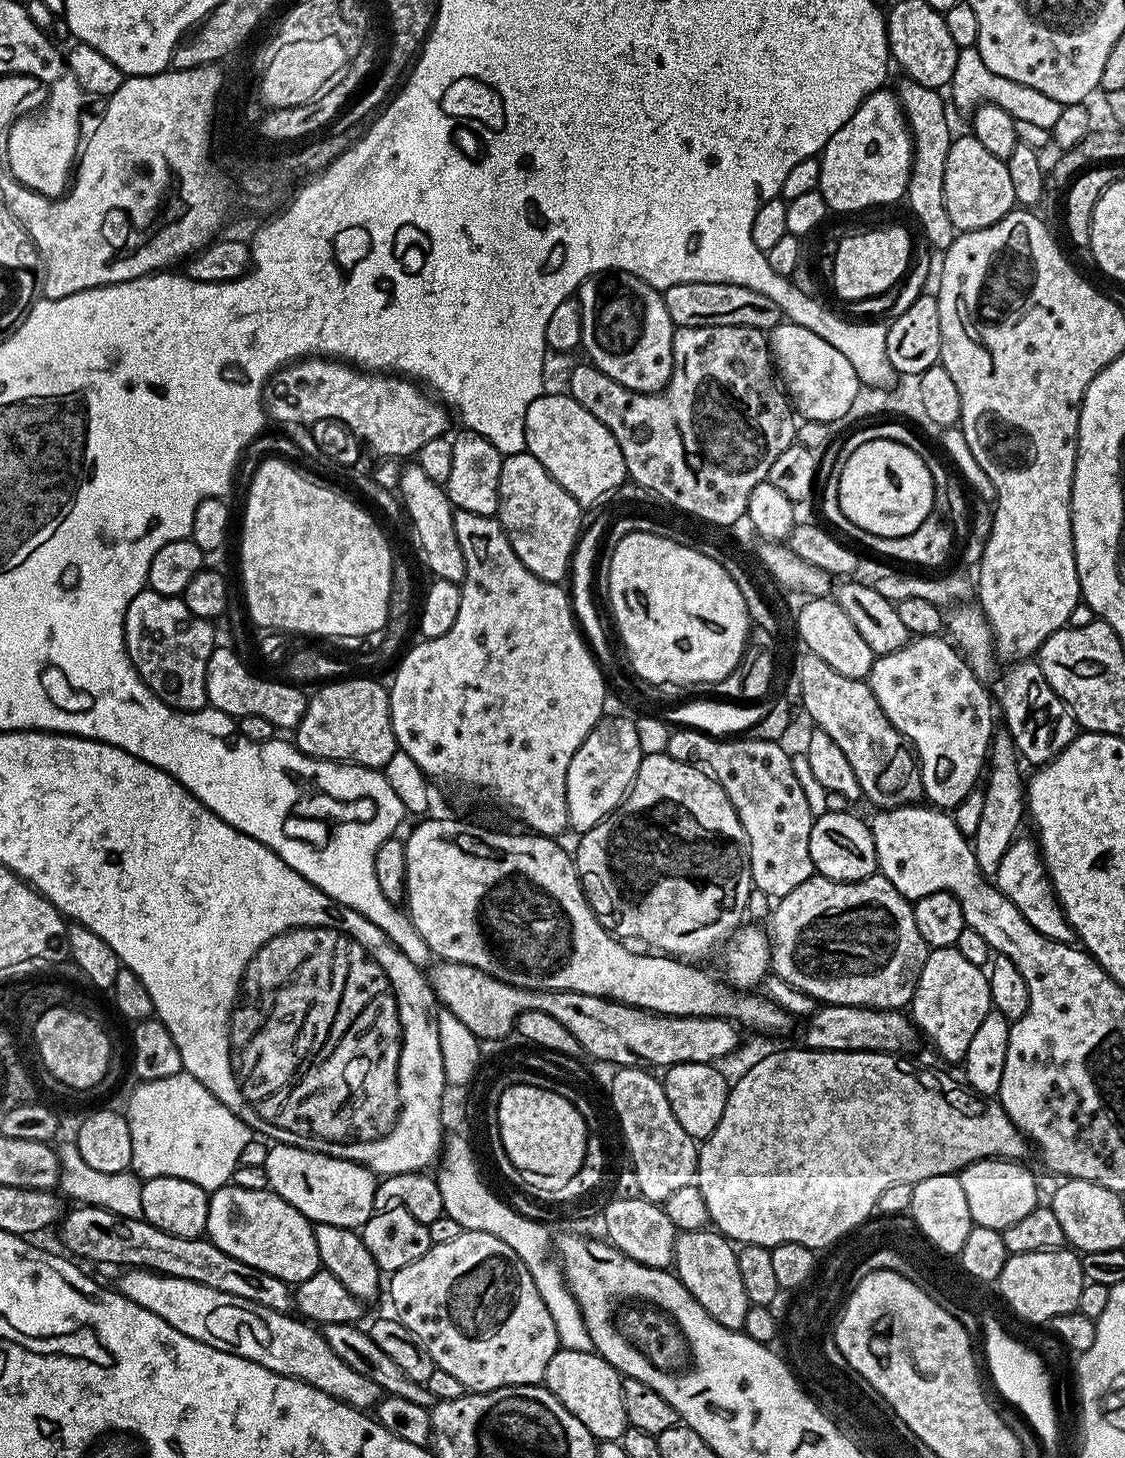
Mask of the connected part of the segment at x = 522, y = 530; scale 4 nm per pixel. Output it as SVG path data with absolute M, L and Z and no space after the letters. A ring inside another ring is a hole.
M526 450L502 459L500 475L500 510L498 519L508 535L514 554L522 558L522 566L538 578L551 584L560 584L569 575L574 553L581 535L580 512L582 506L566 489Z

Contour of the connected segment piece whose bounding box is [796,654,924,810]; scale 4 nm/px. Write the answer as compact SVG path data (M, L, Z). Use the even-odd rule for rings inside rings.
M804 654L796 668L796 680L800 683L800 700L804 703L809 718L816 723L813 725L819 731L830 734L830 738L834 738L834 743L842 749L842 754L846 754L846 759L850 761L850 767L854 770L854 778L858 778L863 799L868 799L873 804L873 809L900 808L904 804L915 804L924 796L915 751L902 733L892 725L890 718L886 718L882 706L878 706L878 698L874 698L867 679L846 678L838 674L838 670L826 666L822 658Z

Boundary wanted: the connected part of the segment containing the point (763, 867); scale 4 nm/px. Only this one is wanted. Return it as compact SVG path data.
M680 726L670 734L667 750L670 758L699 765L718 782L718 786L722 786L726 798L730 798L730 806L734 806L738 814L738 822L742 822L742 830L746 830L752 887L759 895L761 892L764 896L772 896L773 901L790 894L790 890L798 890L798 886L802 886L802 882L806 882L816 872L810 858L810 830L814 817L806 802L806 793L794 774L790 752L784 746L775 740L762 742L751 738L717 738L696 728Z

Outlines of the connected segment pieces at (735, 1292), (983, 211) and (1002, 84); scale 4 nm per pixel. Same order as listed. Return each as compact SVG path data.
M699 1228L693 1232L680 1232L674 1246L674 1274L719 1324L740 1330L746 1322L750 1305L742 1286L736 1254L733 1241L715 1230Z
M973 134L957 135L952 141L950 150L946 154L946 210L950 210L950 222L954 222L957 233L982 230L986 226L994 226L1010 211L1017 207L1014 198L1014 185L1010 182L1010 170L1007 163L990 154Z
M976 46L960 49L948 90L949 93L952 92L955 106L966 114L971 113L983 103L994 104L1006 110L1015 121L1033 123L1034 126L1048 131L1051 131L1055 122L1058 122L1063 108L1062 104L1055 102L1052 98L1047 98L1046 94L1041 94L1038 90L1031 89L1030 86L1023 86L1022 83L1013 82L1010 78L994 74L982 60L981 52Z

